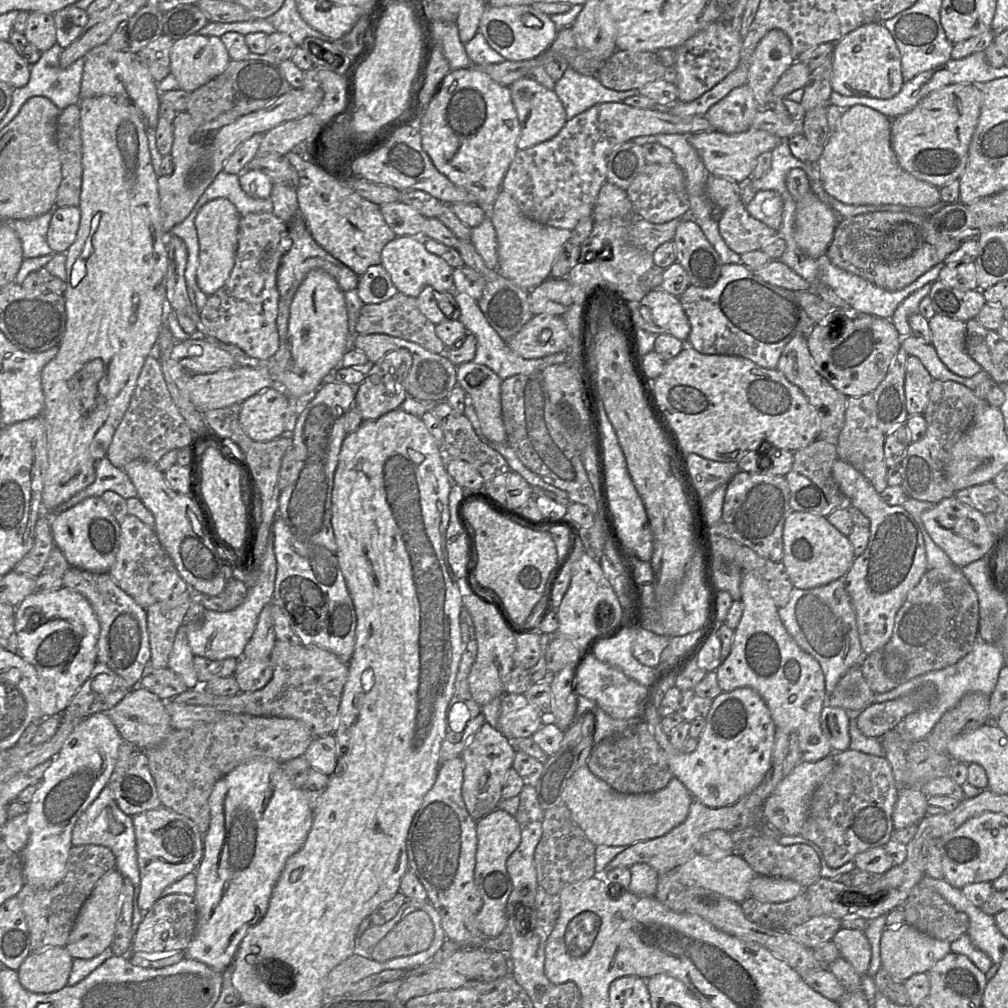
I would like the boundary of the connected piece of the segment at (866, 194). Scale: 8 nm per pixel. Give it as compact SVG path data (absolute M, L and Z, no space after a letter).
M864 105L844 109L837 129L830 133L817 162L823 189L832 197L850 205L902 205L908 208L931 208L940 201L940 188L917 179L898 163L891 147L892 119Z

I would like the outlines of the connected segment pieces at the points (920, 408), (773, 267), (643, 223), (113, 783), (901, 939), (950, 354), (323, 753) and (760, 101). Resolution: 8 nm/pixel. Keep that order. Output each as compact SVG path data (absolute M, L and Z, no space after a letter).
M907 356L904 393L908 415L923 415L928 403L932 377L915 356Z
M770 260L766 265L752 271L765 282L790 291L807 291L812 288L804 278L780 260Z
M635 215L634 221L629 226L629 233L633 236L633 242L642 246L653 254L663 243L672 241L677 226L684 218L675 218L663 224L650 223L639 215Z
M122 740L119 745L117 761L107 786L118 807L129 816L161 806L146 751L126 740Z
M906 922L886 927L882 931L879 947L881 967L901 983L914 974L927 973L936 962L951 952L950 943L931 937Z
M935 314L928 320L931 332L931 344L935 348L939 359L954 374L970 378L982 368L968 354L965 348L966 324L950 317Z
M332 734L315 737L303 755L311 768L330 777L337 766L336 741Z
M772 29L758 42L751 57L747 85L759 111L771 107L773 86L794 62L790 40L783 31Z

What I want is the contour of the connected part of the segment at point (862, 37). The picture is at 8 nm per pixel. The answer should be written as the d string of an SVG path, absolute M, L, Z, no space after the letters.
M882 23L862 25L834 44L830 83L832 90L843 96L889 99L899 93L904 84L901 57Z

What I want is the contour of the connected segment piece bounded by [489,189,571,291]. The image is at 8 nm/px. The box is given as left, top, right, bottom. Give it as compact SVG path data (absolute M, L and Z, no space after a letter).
M503 189L489 210L497 239L498 267L502 277L526 291L531 291L551 276L551 270L571 231L537 223L526 217L511 194Z

